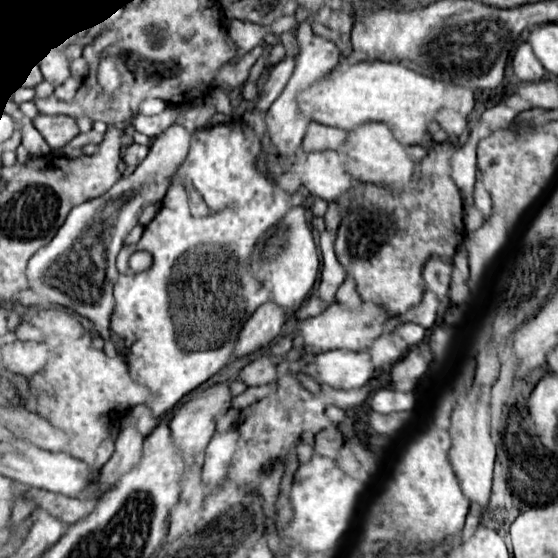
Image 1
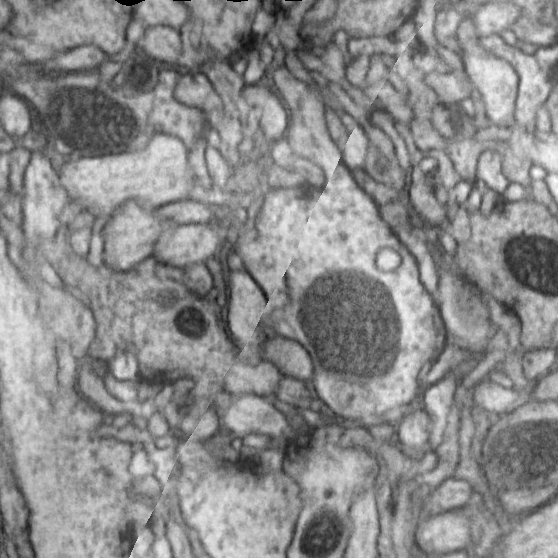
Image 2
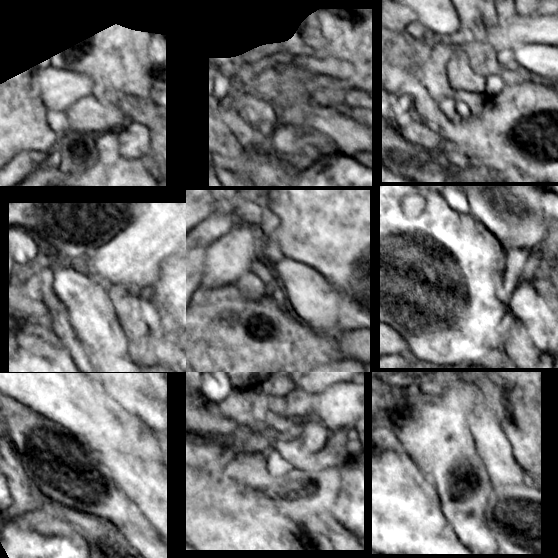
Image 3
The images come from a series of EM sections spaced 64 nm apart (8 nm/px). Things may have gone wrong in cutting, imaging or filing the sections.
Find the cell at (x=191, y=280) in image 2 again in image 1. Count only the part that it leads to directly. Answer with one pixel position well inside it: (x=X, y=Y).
(x=331, y=217)

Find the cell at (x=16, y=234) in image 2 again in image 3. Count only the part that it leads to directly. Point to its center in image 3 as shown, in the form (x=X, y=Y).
(x=50, y=337)

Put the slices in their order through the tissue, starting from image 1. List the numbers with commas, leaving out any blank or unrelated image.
1, 3, 2

